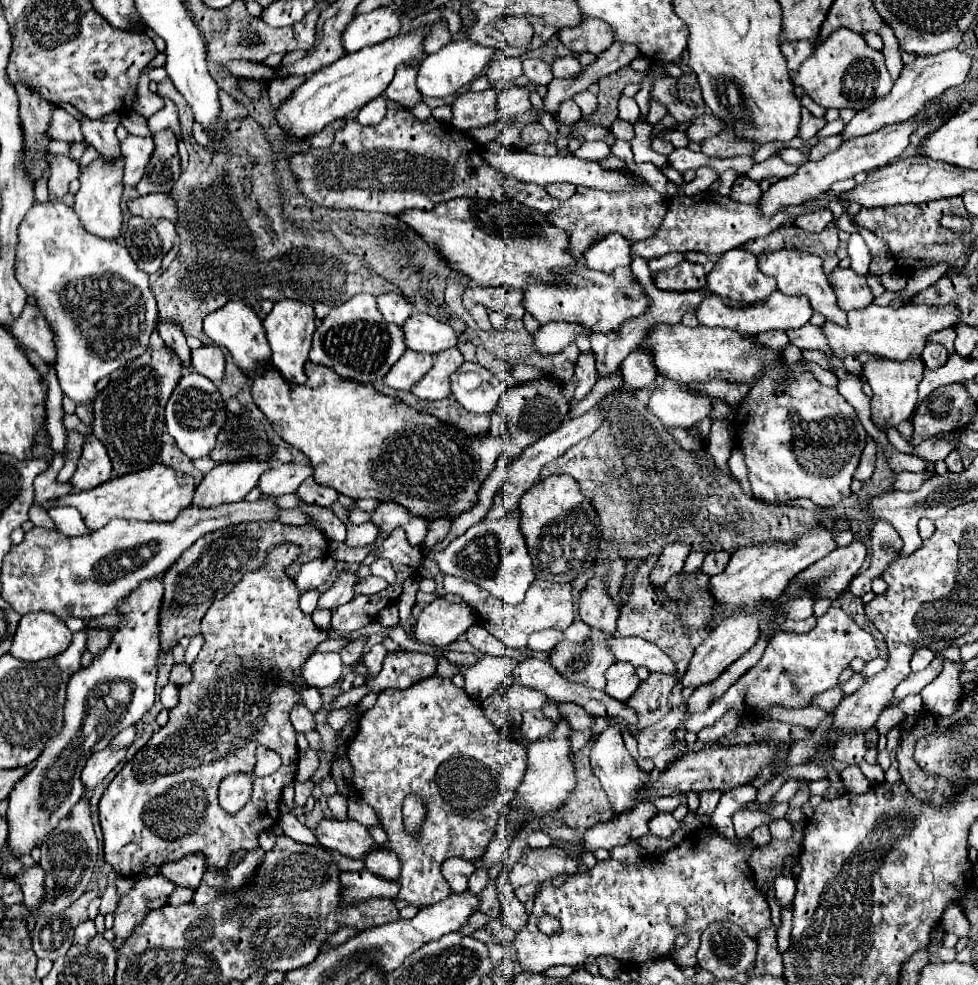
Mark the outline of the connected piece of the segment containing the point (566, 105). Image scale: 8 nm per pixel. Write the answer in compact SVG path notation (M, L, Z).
M565 100L565 102L559 106L559 122L561 122L561 124L571 126L571 124L575 124L579 118L581 118L581 110L579 110L579 106L577 106L573 100Z

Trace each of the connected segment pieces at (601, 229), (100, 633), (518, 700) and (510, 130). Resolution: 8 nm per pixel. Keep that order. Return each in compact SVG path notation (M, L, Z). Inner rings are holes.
M643 184L639 192L631 194L609 194L579 186L577 194L561 202L557 212L547 214L547 220L551 220L551 224L555 224L557 228L571 232L571 252L575 252L575 258L581 258L591 240L597 240L599 236L605 236L609 232L623 234L631 244L653 236L661 226L665 212L667 212L665 198L659 192L655 192L649 184Z
M89 629L87 649L94 655L101 652L111 640L111 633L107 629Z
M513 684L507 688L507 704L511 712L527 712L527 710L543 710L543 706L549 702L549 698L539 692L531 690L519 684Z
M507 126L497 138L499 144L503 144L505 148L515 148L515 150L527 150L527 144L521 140L521 128L517 126Z

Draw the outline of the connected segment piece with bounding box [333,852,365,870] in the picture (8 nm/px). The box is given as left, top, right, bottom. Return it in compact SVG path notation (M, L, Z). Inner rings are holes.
M333 854L335 856L335 862L339 864L341 870L361 870L365 864L361 860L355 860L355 858L349 858L349 856L343 856L343 854Z

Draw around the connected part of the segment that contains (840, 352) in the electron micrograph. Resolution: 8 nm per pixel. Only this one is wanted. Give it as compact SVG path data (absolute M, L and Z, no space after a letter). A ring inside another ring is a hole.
M903 304L899 308L893 306L867 306L863 312L849 312L849 326L841 328L833 322L825 322L821 326L829 348L835 358L845 360L847 356L857 356L861 352L869 352L881 358L891 360L907 360L911 354L921 354L925 340L931 332L951 328L959 320L957 308L953 304L947 306L915 306Z

